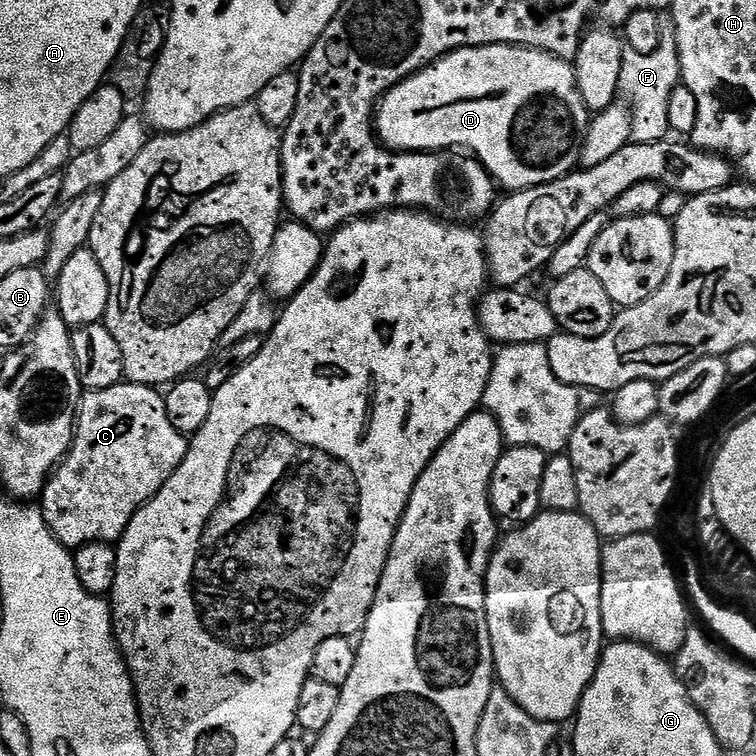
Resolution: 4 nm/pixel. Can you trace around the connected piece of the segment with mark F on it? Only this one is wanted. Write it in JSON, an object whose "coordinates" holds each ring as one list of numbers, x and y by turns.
{"coordinates":[[666,34,654,54,638,54,638,50,625,47,620,92,632,110,633,141,662,140,669,135,670,96,680,83,680,54,675,35]]}

